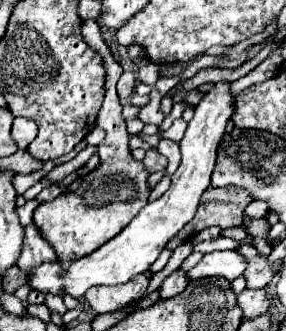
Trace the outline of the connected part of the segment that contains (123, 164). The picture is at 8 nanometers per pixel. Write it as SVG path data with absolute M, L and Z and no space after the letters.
M92 19L84 21L82 35L84 35L84 41L102 55L104 67L106 67L106 97L96 119L96 125L104 127L106 139L100 143L102 147L100 167L86 175L80 189L76 193L62 193L50 203L40 203L34 211L34 223L38 223L42 235L46 235L46 241L52 243L58 259L62 259L62 265L68 265L72 263L72 259L78 259L82 255L88 255L90 251L96 251L100 245L116 237L148 203L148 195L150 195L148 171L144 163L136 161L128 149L130 135L126 133L122 103L116 93L116 81L122 75L122 67L118 65L108 45L104 43L100 35L100 25L96 21Z

